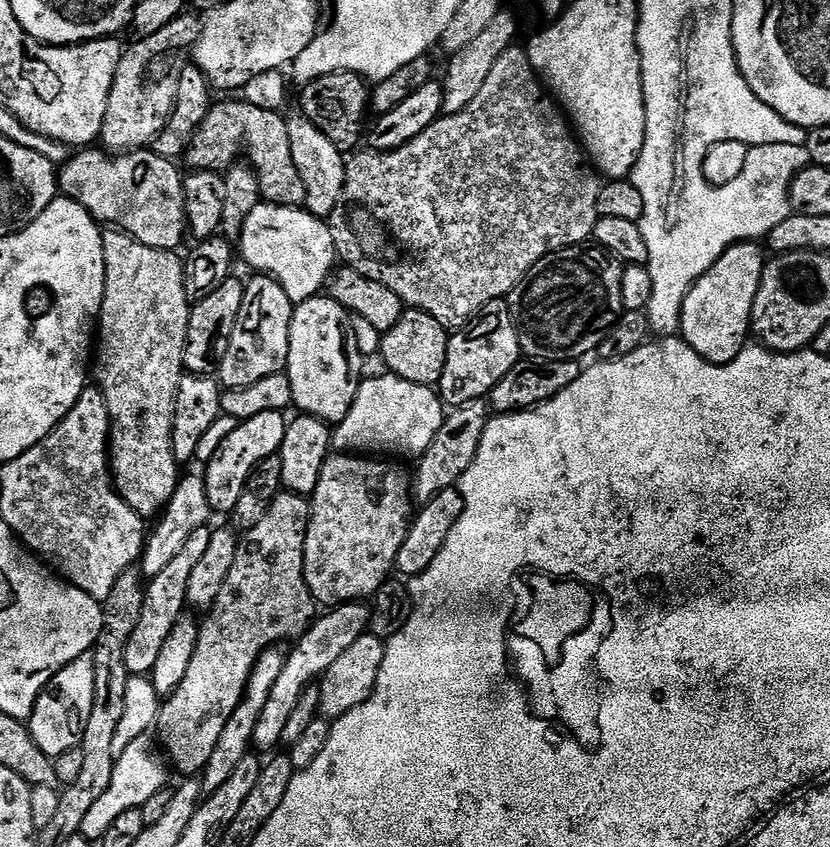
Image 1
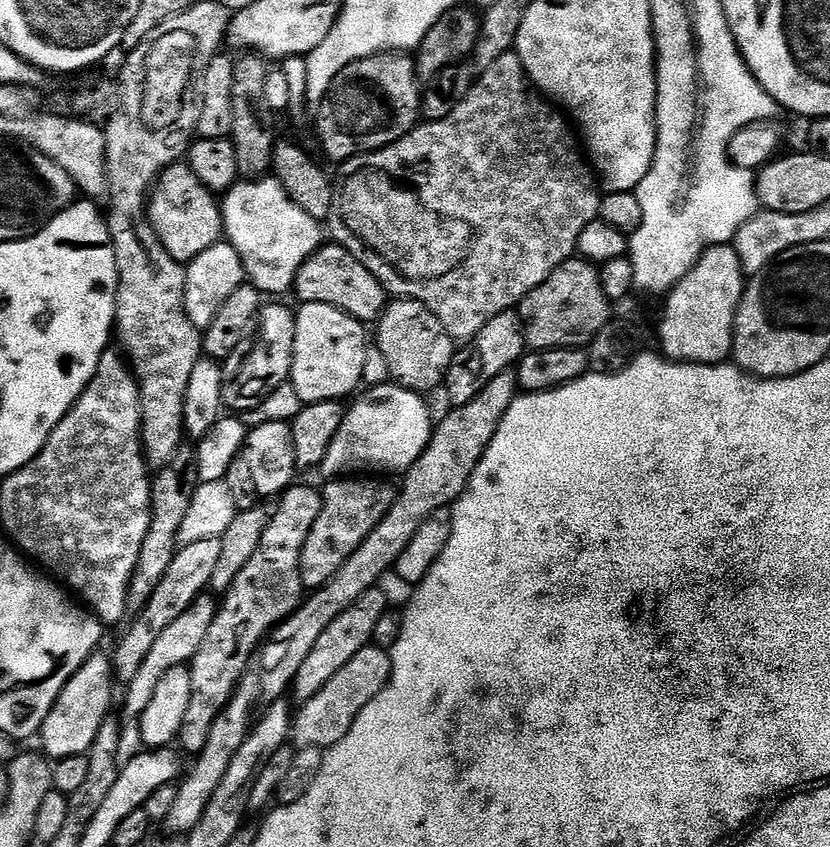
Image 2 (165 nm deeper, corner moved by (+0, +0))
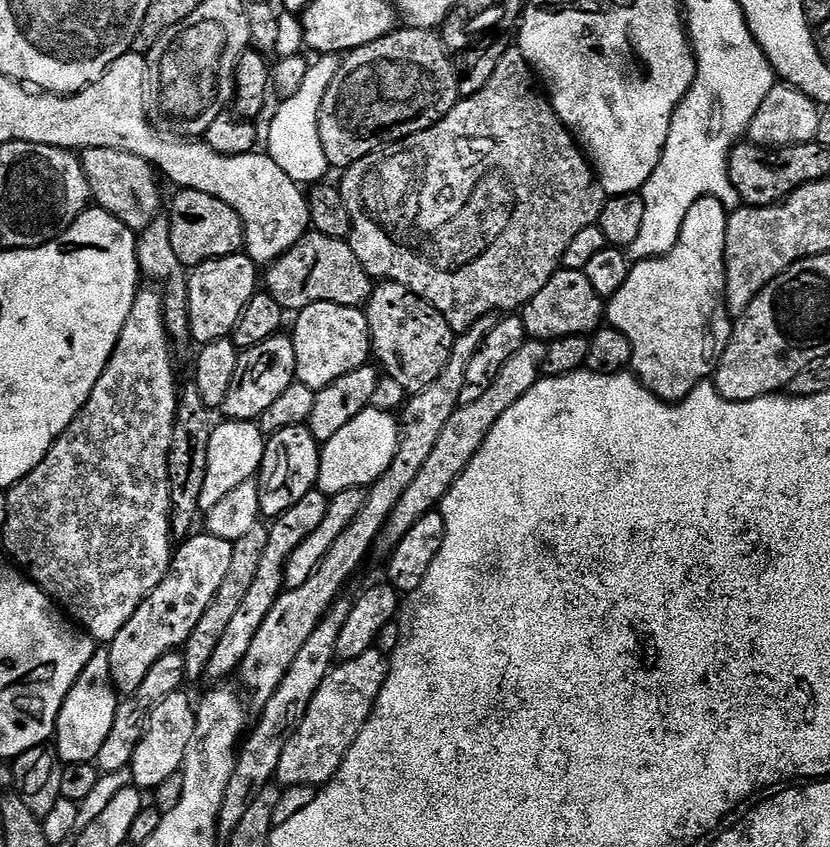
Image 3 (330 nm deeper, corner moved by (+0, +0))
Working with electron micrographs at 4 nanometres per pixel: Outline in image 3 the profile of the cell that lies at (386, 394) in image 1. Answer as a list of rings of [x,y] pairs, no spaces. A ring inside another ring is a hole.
[[[371,406],[362,410],[334,438],[323,441],[320,449],[319,491],[331,498],[347,488],[367,489],[379,476],[386,474],[386,466],[394,462],[394,454],[400,441],[400,421],[391,412],[383,412]]]

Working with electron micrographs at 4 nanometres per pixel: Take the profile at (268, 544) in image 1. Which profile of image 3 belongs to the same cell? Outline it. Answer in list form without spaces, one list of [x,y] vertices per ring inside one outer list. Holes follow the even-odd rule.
[[[313,490],[310,494],[306,494],[306,498],[294,502],[294,506],[290,506],[290,510],[286,510],[271,521],[268,528],[266,552],[262,554],[262,562],[258,565],[258,572],[254,574],[254,582],[251,583],[246,598],[242,598],[242,606],[238,606],[234,618],[230,621],[230,626],[226,626],[226,632],[222,634],[218,647],[214,650],[214,655],[210,657],[210,666],[206,673],[209,681],[211,679],[216,680],[212,682],[227,681],[224,679],[231,672],[233,675],[239,669],[246,650],[250,650],[250,641],[254,638],[254,634],[258,634],[258,626],[262,626],[266,614],[270,614],[270,606],[274,606],[280,593],[285,591],[284,567],[290,554],[294,554],[296,547],[302,542],[306,542],[306,538],[310,538],[310,534],[314,534],[314,530],[318,530],[318,526],[322,526],[322,518],[326,518],[328,501],[329,497],[325,496],[323,492]]]

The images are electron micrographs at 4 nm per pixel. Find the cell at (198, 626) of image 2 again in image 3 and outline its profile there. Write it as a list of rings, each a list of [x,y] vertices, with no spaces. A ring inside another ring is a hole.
[[[183,651],[168,652],[162,658],[158,658],[158,662],[154,662],[154,666],[150,666],[150,672],[146,674],[142,684],[117,703],[114,726],[110,726],[110,738],[106,738],[106,742],[102,742],[94,761],[101,773],[117,772],[119,768],[131,765],[134,750],[138,750],[138,742],[142,742],[144,729],[148,727],[150,714],[158,706],[158,702],[162,702],[162,698],[181,691],[185,687],[184,684],[186,684],[186,677]]]

